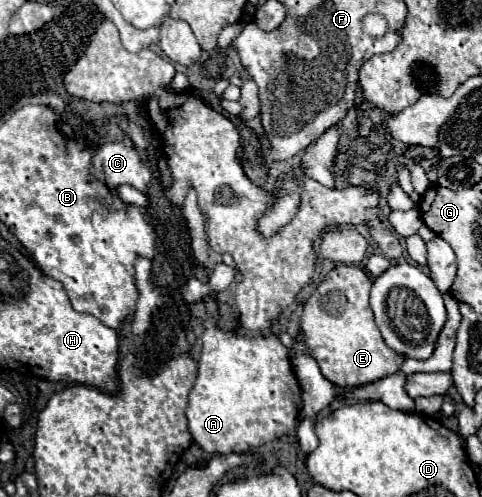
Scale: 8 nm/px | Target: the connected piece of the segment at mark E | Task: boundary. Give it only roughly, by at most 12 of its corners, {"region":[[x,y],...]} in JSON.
{"region":[[336,266],[300,318],[324,378],[364,386],[404,364],[372,318],[372,280]]}

